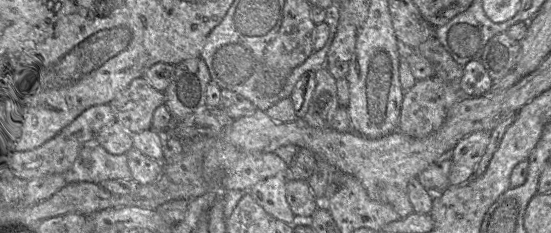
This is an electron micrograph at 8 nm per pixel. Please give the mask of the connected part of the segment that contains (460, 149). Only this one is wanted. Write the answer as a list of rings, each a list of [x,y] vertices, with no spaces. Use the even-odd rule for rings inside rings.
[[[476,131],[461,139],[450,153],[452,166],[449,173],[450,185],[467,183],[486,151],[491,131]]]

